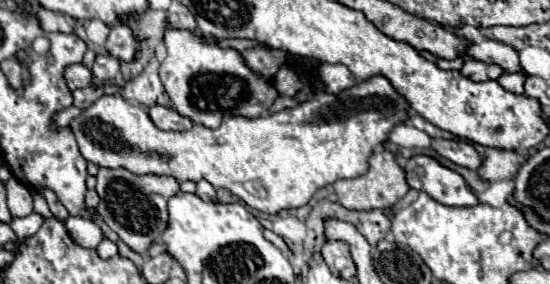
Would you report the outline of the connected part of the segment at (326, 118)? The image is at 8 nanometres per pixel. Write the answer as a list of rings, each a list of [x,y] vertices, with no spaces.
[[[371,77],[347,89],[345,93],[317,93],[313,99],[267,117],[241,117],[227,113],[217,129],[193,125],[189,131],[163,131],[159,129],[147,109],[127,103],[121,95],[103,95],[87,111],[71,121],[81,155],[99,167],[123,167],[135,175],[171,175],[181,181],[207,179],[215,189],[225,187],[241,197],[249,207],[263,213],[277,213],[289,207],[305,205],[321,187],[333,185],[339,179],[359,177],[369,167],[373,145],[385,141],[387,133],[407,119],[409,103],[385,81],[385,77]]]

